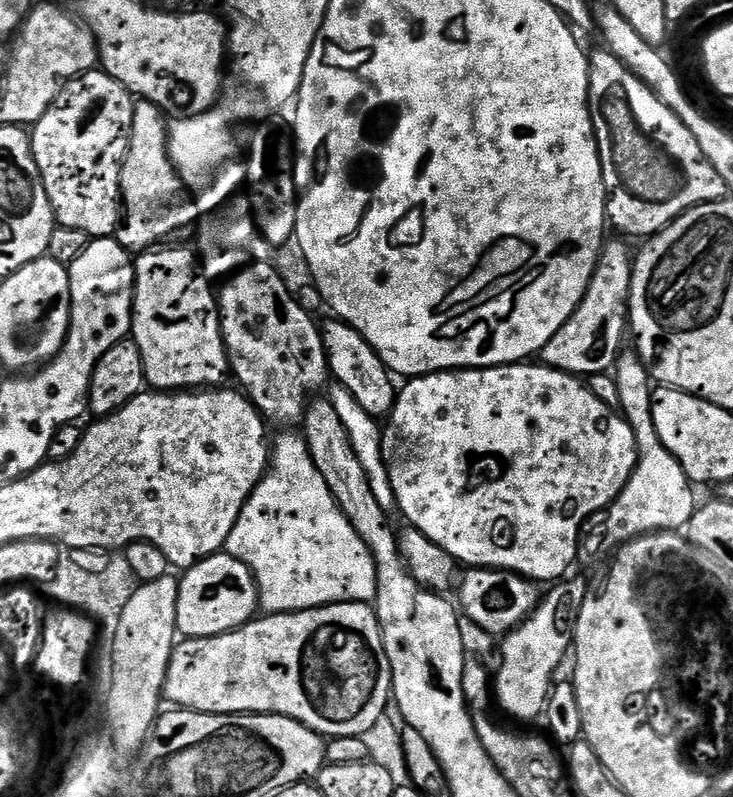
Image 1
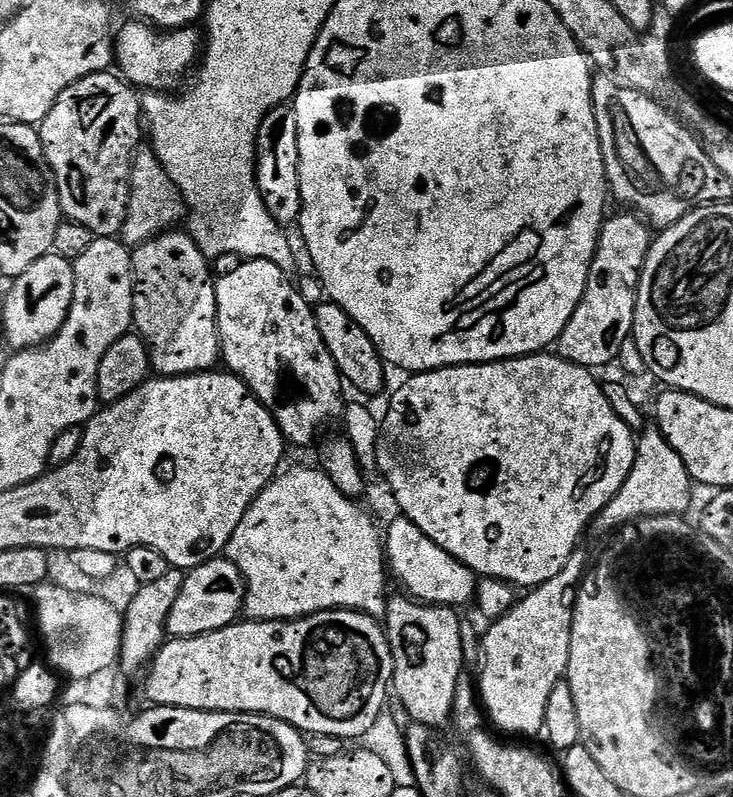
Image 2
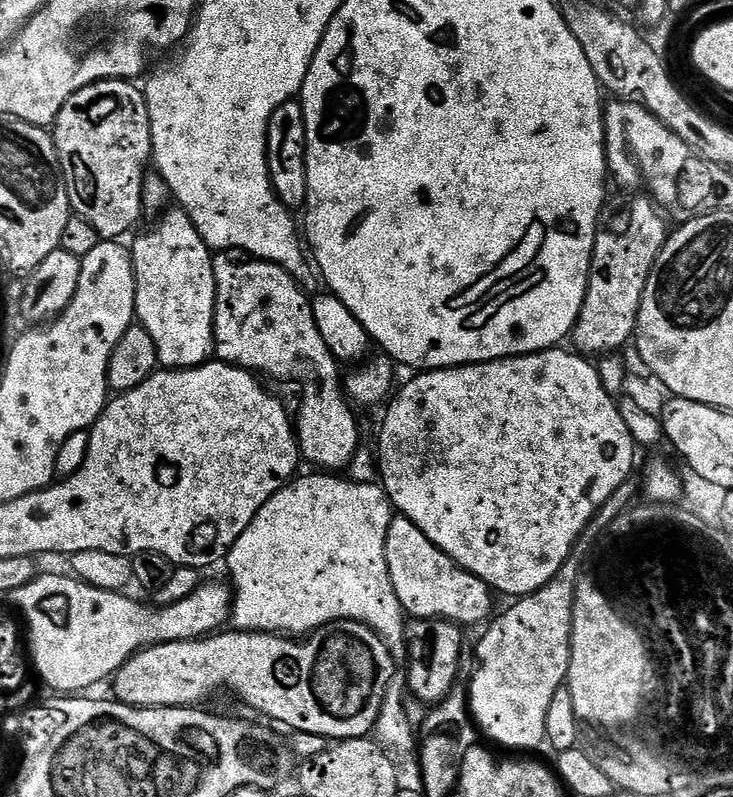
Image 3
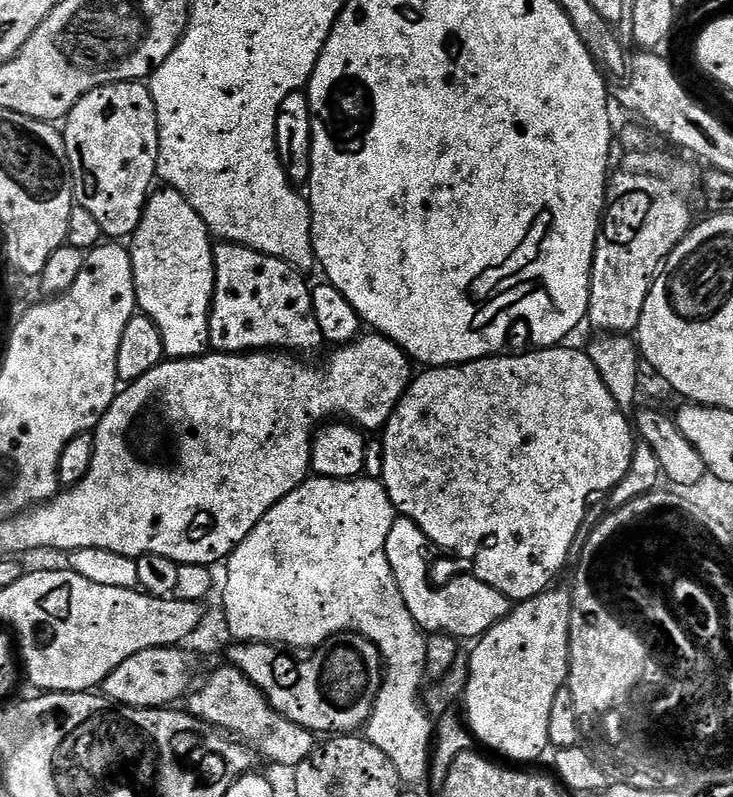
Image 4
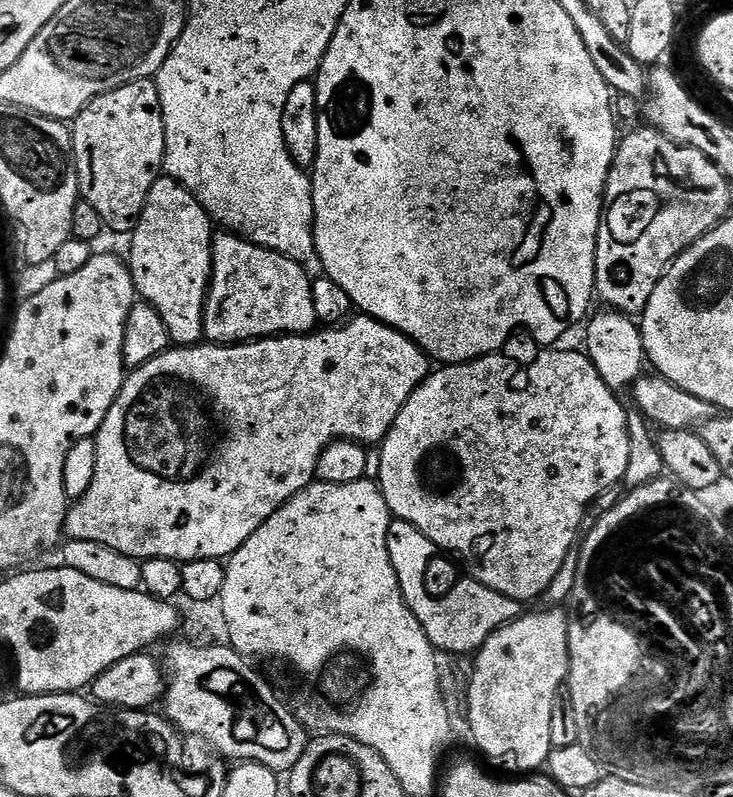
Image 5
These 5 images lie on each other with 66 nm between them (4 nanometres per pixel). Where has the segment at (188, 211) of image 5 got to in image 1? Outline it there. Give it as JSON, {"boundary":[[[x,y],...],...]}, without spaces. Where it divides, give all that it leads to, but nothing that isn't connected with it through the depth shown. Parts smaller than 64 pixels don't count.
{"boundary":[[[160,246],[157,247],[155,250],[145,250],[139,255],[135,257],[134,260],[134,267],[136,270],[136,287],[132,290],[132,330],[130,333],[131,339],[135,340],[136,345],[138,346],[138,350],[142,354],[142,362],[144,363],[144,378],[147,384],[147,387],[152,390],[163,390],[166,392],[175,392],[177,390],[212,390],[215,389],[217,386],[223,385],[225,383],[224,379],[229,379],[230,376],[230,369],[228,367],[228,351],[224,348],[224,339],[222,338],[222,330],[220,329],[220,309],[218,307],[218,296],[217,293],[214,291],[213,285],[210,283],[207,276],[204,275],[199,263],[198,263],[198,256],[195,251],[191,247],[188,248],[164,248],[168,246]]]}

